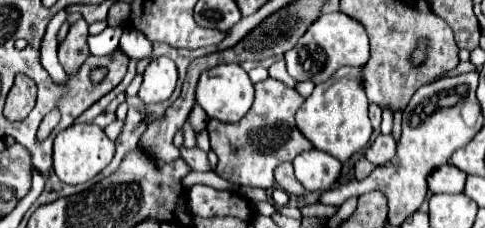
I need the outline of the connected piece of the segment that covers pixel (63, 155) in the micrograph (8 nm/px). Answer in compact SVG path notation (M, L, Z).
M75 123L63 131L57 133L55 143L53 143L53 173L69 185L77 185L77 183L85 183L91 177L95 177L101 169L105 169L111 159L115 155L115 143L105 135L105 131L101 127L97 127L95 123L83 125L83 123Z

